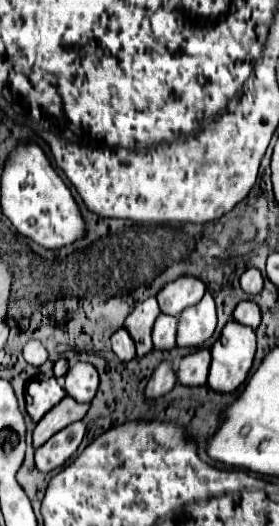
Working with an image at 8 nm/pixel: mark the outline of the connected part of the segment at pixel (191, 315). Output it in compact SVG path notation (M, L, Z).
M205 293L201 303L189 307L179 315L179 331L177 331L177 345L179 347L201 347L217 327L217 313L215 301L211 293Z

